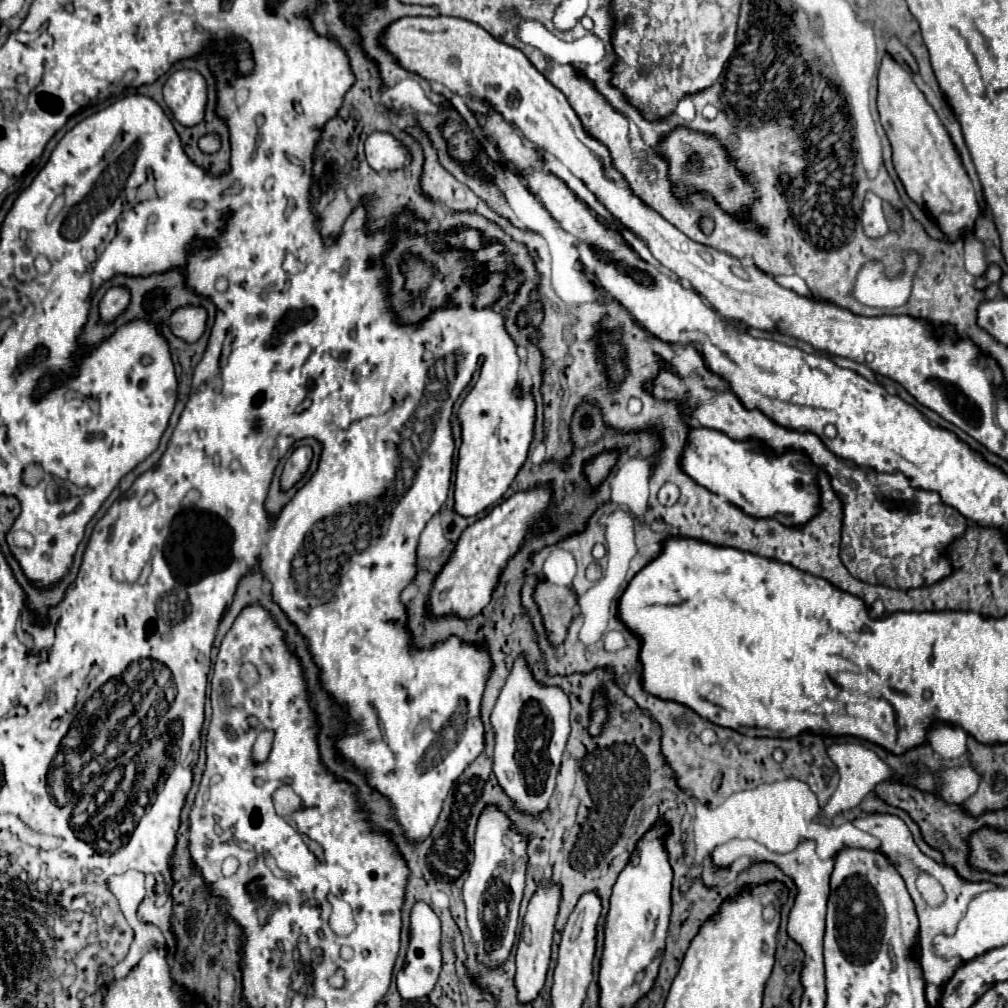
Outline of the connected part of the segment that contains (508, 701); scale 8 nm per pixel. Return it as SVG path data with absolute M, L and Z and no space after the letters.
M518 656L490 716L496 730L494 774L504 792L514 798L518 810L538 814L548 808L570 734L568 716L570 700L564 690L540 684L528 668L526 658Z

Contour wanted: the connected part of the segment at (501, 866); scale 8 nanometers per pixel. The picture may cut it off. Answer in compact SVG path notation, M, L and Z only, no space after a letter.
M488 804L476 826L474 842L474 862L470 874L464 882L464 902L466 920L472 932L472 940L478 944L478 958L486 966L502 964L514 946L518 908L524 892L524 872L526 872L526 838L512 830L510 818L494 804Z

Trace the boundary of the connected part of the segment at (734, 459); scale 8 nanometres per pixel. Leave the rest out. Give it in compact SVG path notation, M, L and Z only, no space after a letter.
M700 426L690 432L682 470L710 492L724 496L728 502L756 518L774 518L786 526L800 526L820 510L816 466L800 450L788 450L786 454L776 456L752 440L734 442L722 432Z

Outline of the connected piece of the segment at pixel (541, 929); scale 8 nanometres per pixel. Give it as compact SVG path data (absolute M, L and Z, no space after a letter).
M550 878L546 884L538 886L538 890L532 894L528 902L528 910L522 920L518 952L516 952L516 988L520 1002L532 1002L544 986L546 970L550 964L550 946L552 946L552 934L554 934L554 922L556 922L560 898L562 898L560 884Z

